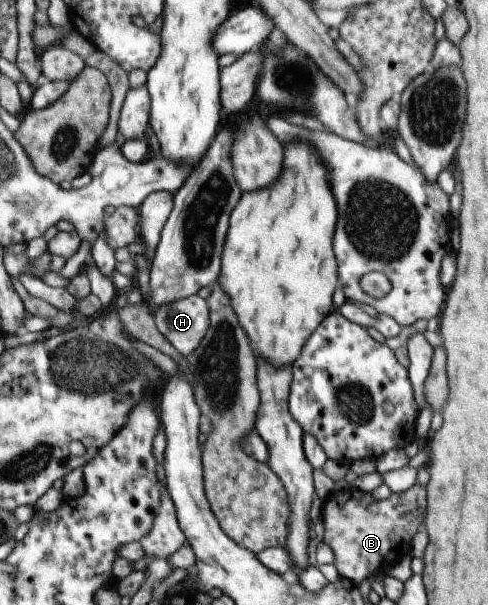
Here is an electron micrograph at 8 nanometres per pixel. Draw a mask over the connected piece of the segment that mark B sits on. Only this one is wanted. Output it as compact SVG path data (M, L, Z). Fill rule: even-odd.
M411 482L406 492L390 492L388 498L384 500L374 500L369 493L348 488L343 492L334 493L329 502L323 503L324 536L322 542L334 554L333 566L339 577L346 578L358 586L368 574L372 574L384 562L393 561L404 554L404 544L410 542L424 514L424 488L414 486L414 484L416 482Z

